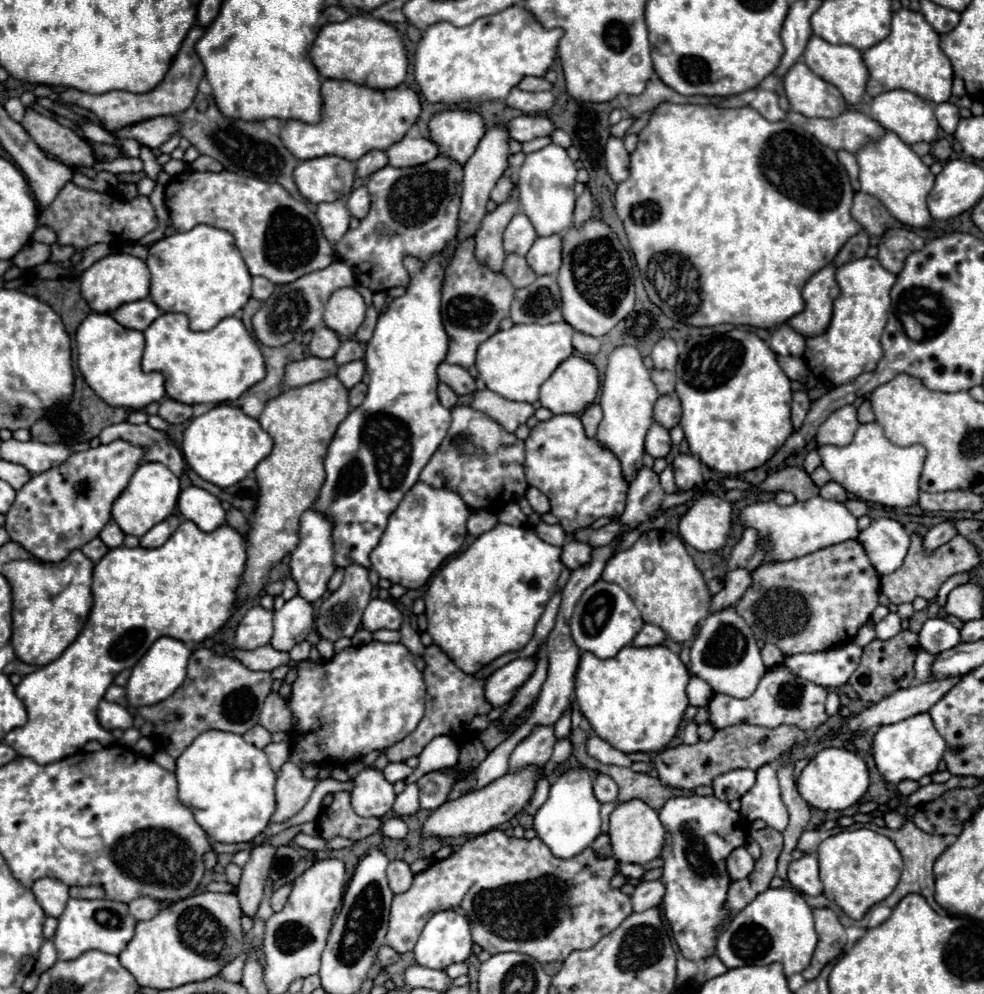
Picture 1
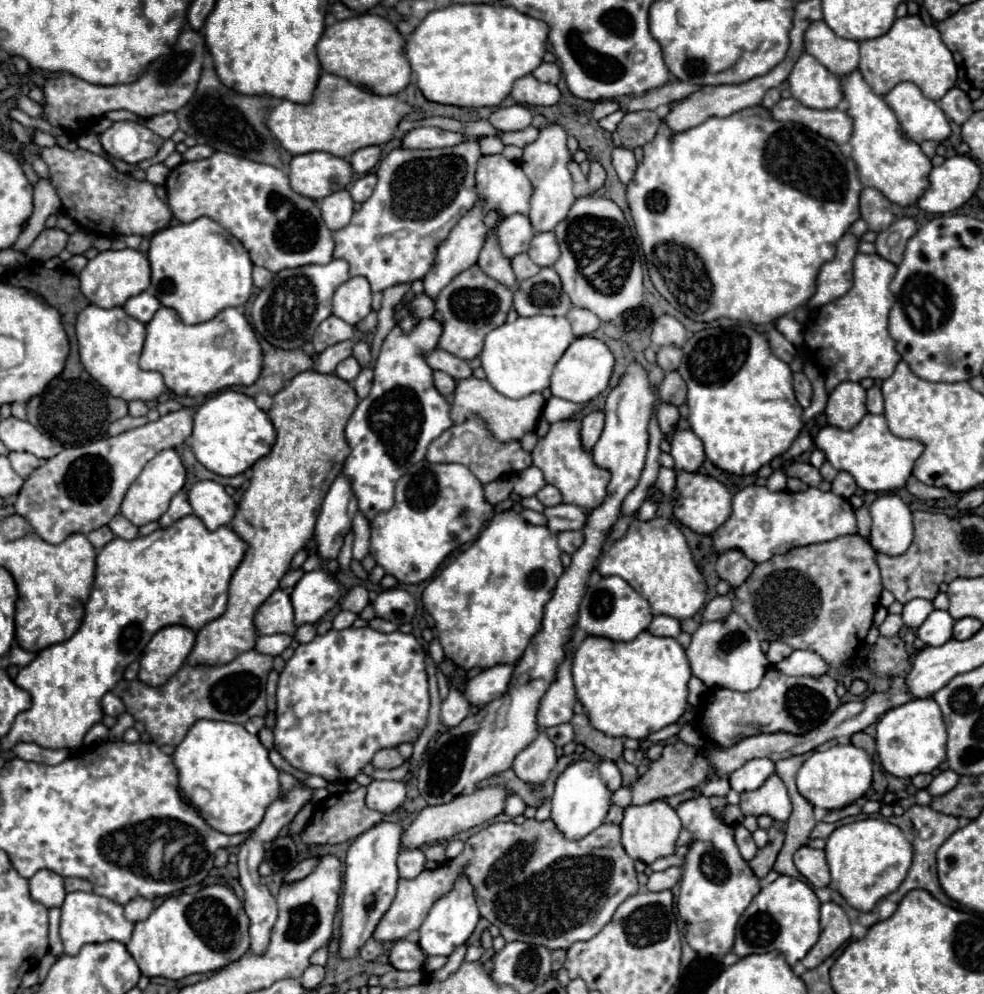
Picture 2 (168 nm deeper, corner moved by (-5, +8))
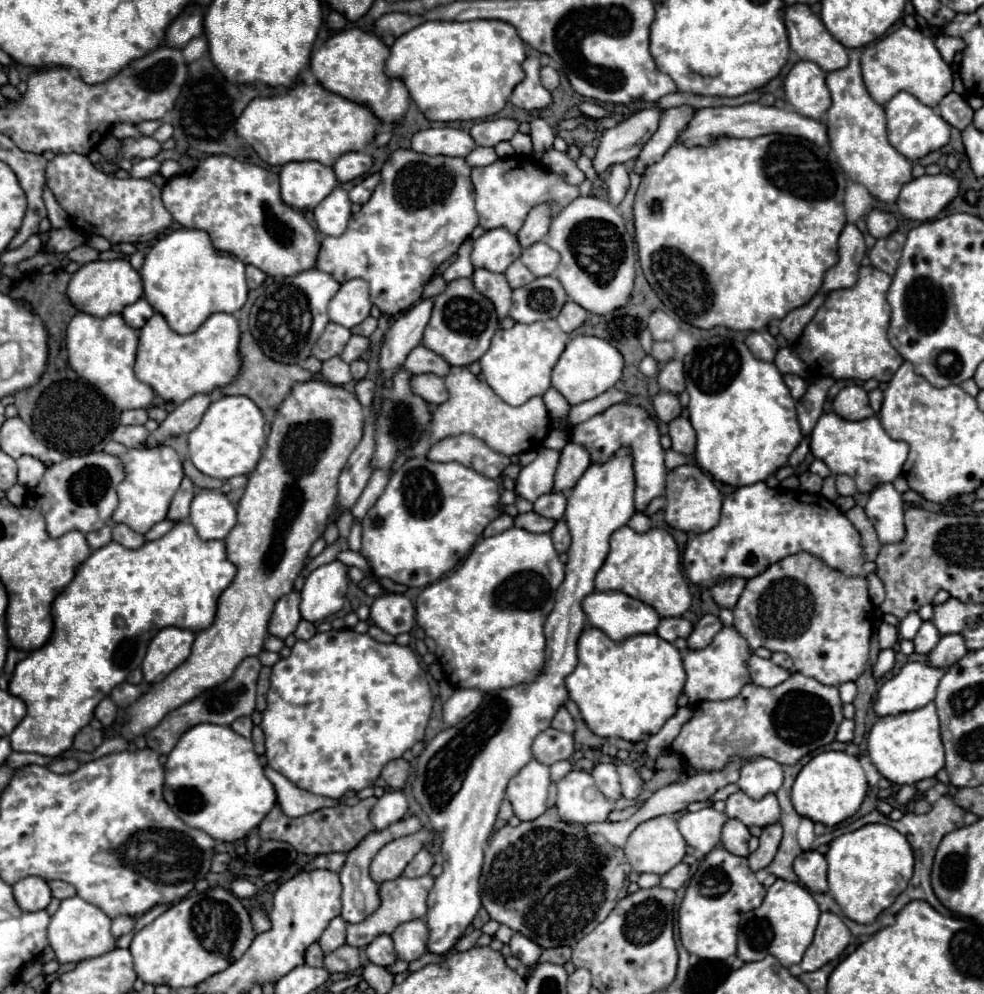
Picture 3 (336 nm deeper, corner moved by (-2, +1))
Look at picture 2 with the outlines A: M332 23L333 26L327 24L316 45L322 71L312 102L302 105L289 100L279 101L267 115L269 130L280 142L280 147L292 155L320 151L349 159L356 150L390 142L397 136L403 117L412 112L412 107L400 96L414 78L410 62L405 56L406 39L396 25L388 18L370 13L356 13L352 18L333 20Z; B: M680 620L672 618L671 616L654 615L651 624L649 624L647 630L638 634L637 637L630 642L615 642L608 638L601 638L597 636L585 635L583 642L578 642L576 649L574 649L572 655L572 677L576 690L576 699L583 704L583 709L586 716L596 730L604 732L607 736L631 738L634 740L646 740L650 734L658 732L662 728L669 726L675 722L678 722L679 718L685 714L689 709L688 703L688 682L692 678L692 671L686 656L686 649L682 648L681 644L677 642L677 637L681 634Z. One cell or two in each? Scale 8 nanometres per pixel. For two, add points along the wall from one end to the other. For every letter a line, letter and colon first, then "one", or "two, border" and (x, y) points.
A: two, border (321, 72), (340, 75), (374, 93), (381, 95), (394, 93), (399, 95)
B: two, border (647, 630), (654, 635), (670, 636), (675, 639)

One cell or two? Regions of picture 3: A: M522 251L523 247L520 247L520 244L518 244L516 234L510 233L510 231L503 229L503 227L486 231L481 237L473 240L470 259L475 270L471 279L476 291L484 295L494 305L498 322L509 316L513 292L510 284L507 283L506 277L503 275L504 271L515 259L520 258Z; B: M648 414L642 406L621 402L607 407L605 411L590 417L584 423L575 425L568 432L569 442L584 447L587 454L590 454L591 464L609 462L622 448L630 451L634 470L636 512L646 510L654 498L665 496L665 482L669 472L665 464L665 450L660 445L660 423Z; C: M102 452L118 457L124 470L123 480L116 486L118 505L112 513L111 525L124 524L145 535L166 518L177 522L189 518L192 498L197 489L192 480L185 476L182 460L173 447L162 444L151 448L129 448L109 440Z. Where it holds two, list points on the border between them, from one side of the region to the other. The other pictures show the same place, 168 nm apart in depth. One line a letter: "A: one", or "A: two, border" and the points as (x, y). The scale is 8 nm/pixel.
A: two, border (475, 270), (477, 268), (485, 268), (502, 274)
B: one
C: two, border (184, 475), (167, 508), (167, 517)

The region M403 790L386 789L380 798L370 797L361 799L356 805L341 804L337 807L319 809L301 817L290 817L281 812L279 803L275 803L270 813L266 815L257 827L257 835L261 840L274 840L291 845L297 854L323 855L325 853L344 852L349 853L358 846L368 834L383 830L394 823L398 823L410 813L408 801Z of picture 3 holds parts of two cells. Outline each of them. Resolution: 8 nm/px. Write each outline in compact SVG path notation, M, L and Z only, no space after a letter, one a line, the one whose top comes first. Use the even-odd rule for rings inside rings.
M386 789L384 795L377 798L377 803L370 810L369 819L376 827L376 830L383 830L394 823L398 823L410 813L408 810L408 801L403 790Z
M377 797L361 799L356 805L341 804L337 807L319 809L301 817L290 817L281 812L279 803L275 803L270 813L266 815L257 827L257 835L261 840L274 840L291 845L297 854L323 855L325 853L349 853L358 846L368 834L376 831L369 819L370 810L377 803Z

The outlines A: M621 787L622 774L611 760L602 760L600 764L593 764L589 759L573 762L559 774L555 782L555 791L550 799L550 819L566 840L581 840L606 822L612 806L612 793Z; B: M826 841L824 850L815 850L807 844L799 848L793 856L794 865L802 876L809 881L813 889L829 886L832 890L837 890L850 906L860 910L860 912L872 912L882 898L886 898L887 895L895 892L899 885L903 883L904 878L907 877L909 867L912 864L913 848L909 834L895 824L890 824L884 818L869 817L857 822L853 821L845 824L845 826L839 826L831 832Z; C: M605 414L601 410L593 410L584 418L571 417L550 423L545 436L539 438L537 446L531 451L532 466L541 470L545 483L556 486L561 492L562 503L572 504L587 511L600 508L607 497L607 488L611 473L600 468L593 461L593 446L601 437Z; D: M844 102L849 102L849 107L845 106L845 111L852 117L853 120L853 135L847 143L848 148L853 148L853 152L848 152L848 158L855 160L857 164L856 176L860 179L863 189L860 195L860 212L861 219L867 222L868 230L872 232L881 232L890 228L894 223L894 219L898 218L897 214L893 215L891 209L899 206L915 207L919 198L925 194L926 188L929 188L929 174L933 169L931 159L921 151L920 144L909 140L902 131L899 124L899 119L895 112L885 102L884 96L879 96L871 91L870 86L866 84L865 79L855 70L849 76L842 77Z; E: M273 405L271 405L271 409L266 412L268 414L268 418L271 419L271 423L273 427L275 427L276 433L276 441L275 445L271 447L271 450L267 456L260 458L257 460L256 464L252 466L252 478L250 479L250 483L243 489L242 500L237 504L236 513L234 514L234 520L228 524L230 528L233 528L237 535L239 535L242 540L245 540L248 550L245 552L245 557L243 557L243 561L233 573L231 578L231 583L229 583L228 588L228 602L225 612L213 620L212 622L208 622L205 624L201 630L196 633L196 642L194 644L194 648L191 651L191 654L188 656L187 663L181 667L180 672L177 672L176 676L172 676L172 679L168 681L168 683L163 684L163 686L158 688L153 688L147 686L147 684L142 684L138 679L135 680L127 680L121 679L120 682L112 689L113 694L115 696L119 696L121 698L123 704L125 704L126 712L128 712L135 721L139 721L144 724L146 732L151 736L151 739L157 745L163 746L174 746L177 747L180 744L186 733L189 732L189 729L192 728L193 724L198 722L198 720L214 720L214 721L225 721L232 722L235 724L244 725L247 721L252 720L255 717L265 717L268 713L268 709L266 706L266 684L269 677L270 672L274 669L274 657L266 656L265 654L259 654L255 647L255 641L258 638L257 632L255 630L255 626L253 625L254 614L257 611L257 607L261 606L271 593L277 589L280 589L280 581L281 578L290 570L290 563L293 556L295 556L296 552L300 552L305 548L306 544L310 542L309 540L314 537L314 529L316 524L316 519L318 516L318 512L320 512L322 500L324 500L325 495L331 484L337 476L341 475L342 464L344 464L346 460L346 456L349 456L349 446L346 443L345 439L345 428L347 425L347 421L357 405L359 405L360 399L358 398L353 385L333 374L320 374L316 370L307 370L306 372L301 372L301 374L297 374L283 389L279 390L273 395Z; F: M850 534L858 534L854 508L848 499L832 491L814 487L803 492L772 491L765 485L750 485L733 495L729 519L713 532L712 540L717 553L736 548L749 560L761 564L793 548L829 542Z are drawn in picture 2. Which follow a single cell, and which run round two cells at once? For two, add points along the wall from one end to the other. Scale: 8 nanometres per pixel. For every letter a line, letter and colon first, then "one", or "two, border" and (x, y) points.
A: two, border (598, 764), (597, 768), (600, 779), (612, 792)
B: two, border (824, 850), (828, 868), (830, 886)
C: two, border (581, 418), (580, 440), (590, 451)
D: two, border (863, 187), (869, 186), (878, 189), (891, 202), (893, 207)
E: two, border (253, 649), (247, 649), (239, 653), (226, 663), (187, 663)
F: one

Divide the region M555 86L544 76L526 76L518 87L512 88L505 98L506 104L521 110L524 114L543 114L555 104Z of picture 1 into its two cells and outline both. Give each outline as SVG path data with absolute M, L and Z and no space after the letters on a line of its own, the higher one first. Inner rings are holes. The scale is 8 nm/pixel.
M526 76L520 83L518 88L527 92L554 91L555 86L550 84L544 76Z
M514 87L505 98L505 101L511 108L521 110L524 114L535 116L535 114L543 114L552 109L553 104L555 104L555 92L527 92Z

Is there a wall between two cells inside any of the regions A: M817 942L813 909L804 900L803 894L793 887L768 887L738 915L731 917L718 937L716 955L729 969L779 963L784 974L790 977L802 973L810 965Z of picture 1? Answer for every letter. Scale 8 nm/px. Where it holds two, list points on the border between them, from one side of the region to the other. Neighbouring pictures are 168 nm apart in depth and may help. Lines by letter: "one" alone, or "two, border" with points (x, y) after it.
A: one

